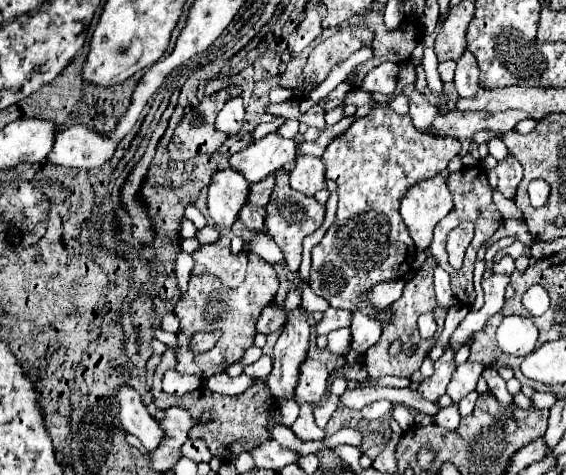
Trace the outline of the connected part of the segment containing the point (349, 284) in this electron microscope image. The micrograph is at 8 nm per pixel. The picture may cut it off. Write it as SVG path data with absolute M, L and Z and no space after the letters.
M382 105L372 109L366 117L356 119L342 137L336 137L326 147L322 161L326 167L326 177L338 185L338 211L324 239L312 249L312 271L310 271L312 291L324 297L334 309L360 311L362 315L372 317L376 321L390 321L392 313L372 303L362 303L362 295L378 283L402 279L412 267L412 261L416 257L416 247L412 245L412 239L398 213L400 201L410 187L442 173L448 167L450 159L456 157L458 153L460 153L460 141L438 139L420 133L412 125L410 115L400 115Z

